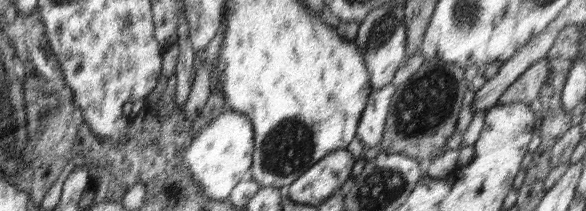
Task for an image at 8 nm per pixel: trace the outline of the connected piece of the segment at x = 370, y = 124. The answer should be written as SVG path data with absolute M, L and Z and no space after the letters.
M390 83L381 89L373 89L368 94L368 100L356 131L356 137L365 149L377 147L381 143L395 90L396 86Z

